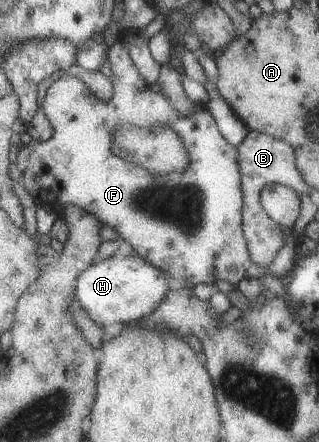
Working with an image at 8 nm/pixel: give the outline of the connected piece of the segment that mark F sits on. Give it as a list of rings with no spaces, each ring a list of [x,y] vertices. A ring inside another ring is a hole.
[[[120,38],[111,43],[108,47],[108,62],[111,70],[110,81],[112,82],[112,90],[113,96],[111,96],[111,100],[109,102],[99,102],[87,90],[87,86],[83,84],[82,80],[74,76],[62,76],[57,80],[53,81],[53,84],[47,88],[46,93],[43,97],[43,102],[41,107],[47,120],[50,122],[51,128],[53,132],[51,132],[51,136],[46,140],[31,140],[29,144],[20,144],[18,146],[18,150],[16,153],[16,168],[18,172],[21,174],[21,186],[25,189],[27,194],[31,194],[31,198],[33,200],[39,200],[39,190],[41,190],[41,194],[43,194],[43,190],[45,190],[45,200],[49,198],[55,198],[55,202],[59,202],[59,204],[65,203],[71,204],[73,207],[78,207],[82,209],[87,214],[91,214],[97,218],[97,222],[100,225],[105,225],[111,228],[111,230],[115,230],[117,232],[117,236],[121,240],[125,240],[132,250],[135,250],[136,254],[141,256],[143,260],[146,260],[148,263],[153,264],[153,266],[157,267],[165,274],[169,274],[171,278],[174,278],[181,284],[182,288],[193,289],[196,284],[211,284],[213,285],[216,280],[225,280],[225,282],[229,282],[229,284],[237,284],[239,280],[242,278],[261,278],[263,274],[273,274],[273,276],[277,276],[277,278],[283,278],[288,274],[291,274],[291,270],[295,268],[295,264],[297,264],[297,259],[300,257],[298,253],[298,241],[293,240],[291,238],[291,234],[289,234],[289,230],[291,230],[291,226],[293,226],[293,222],[297,218],[301,217],[300,214],[300,202],[299,196],[294,190],[291,190],[287,186],[283,186],[283,184],[265,184],[263,188],[261,188],[259,192],[259,203],[260,207],[263,208],[265,214],[271,218],[280,228],[285,230],[285,234],[287,234],[287,238],[285,238],[285,244],[281,246],[279,252],[275,254],[275,258],[269,263],[269,266],[261,266],[255,264],[249,256],[249,252],[247,250],[247,244],[245,242],[245,238],[242,232],[242,218],[241,218],[241,208],[243,206],[243,194],[241,194],[241,185],[239,184],[239,178],[241,174],[239,174],[239,167],[237,166],[237,147],[231,146],[229,142],[221,136],[219,130],[217,130],[217,125],[215,124],[215,120],[213,120],[213,116],[209,112],[209,109],[204,106],[195,106],[193,107],[193,112],[188,115],[180,115],[177,114],[177,110],[173,110],[173,106],[161,91],[152,92],[149,90],[149,84],[143,81],[142,76],[137,72],[135,66],[133,66],[131,57],[129,56],[129,52],[127,52],[127,46],[120,41]],[[120,124],[129,124],[129,126],[133,126],[133,128],[147,128],[149,125],[161,124],[161,126],[168,126],[177,134],[179,138],[181,138],[181,142],[183,142],[183,148],[187,150],[187,158],[189,158],[189,164],[185,166],[185,170],[177,171],[173,170],[173,172],[169,172],[169,174],[151,174],[149,170],[145,170],[143,166],[139,166],[137,164],[133,164],[133,162],[127,162],[127,160],[123,160],[119,158],[119,156],[115,156],[113,152],[111,152],[111,142],[113,142],[113,132],[115,132],[115,128]]]

